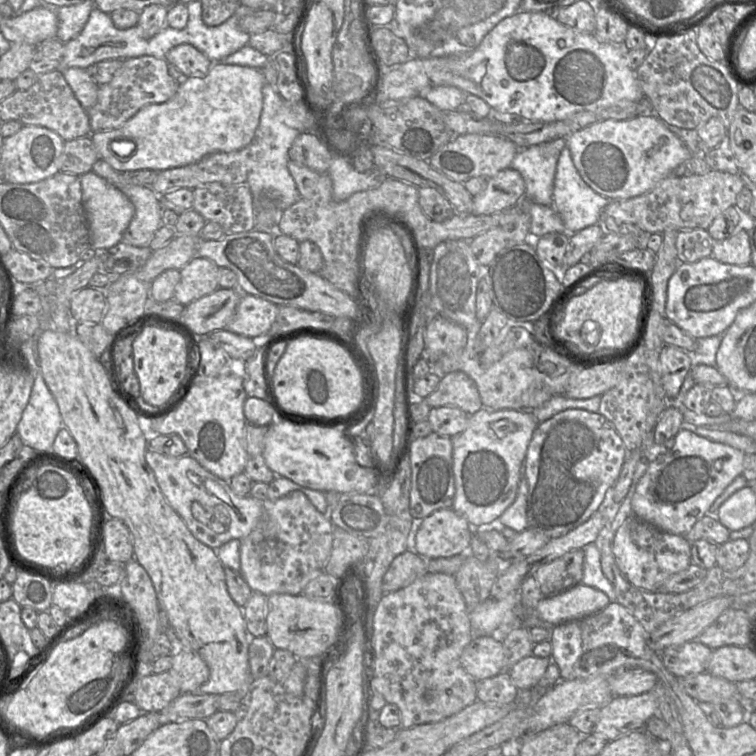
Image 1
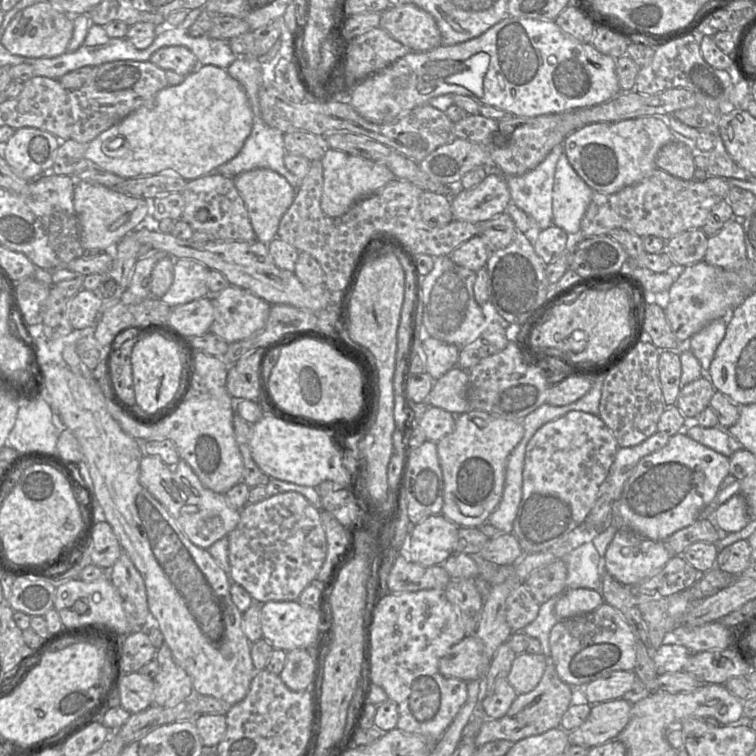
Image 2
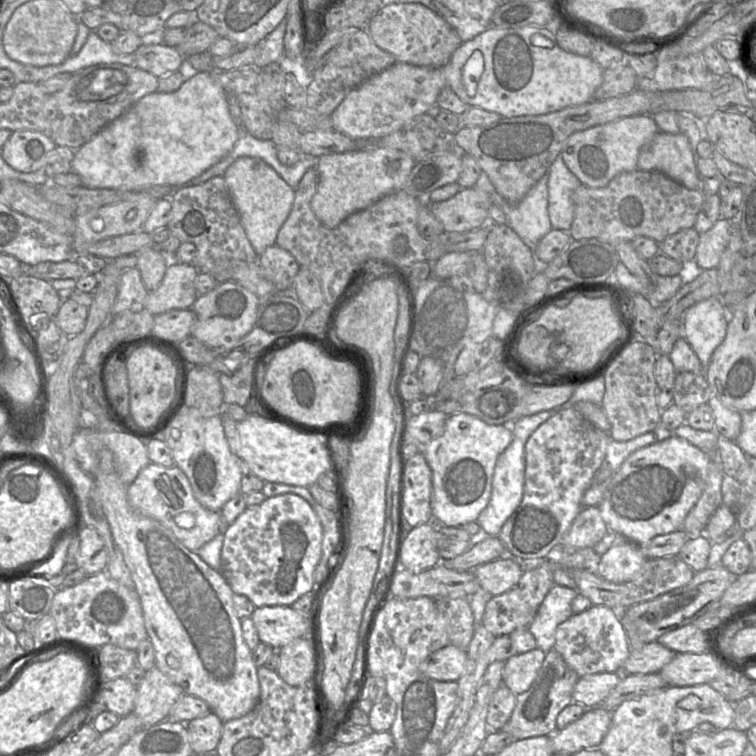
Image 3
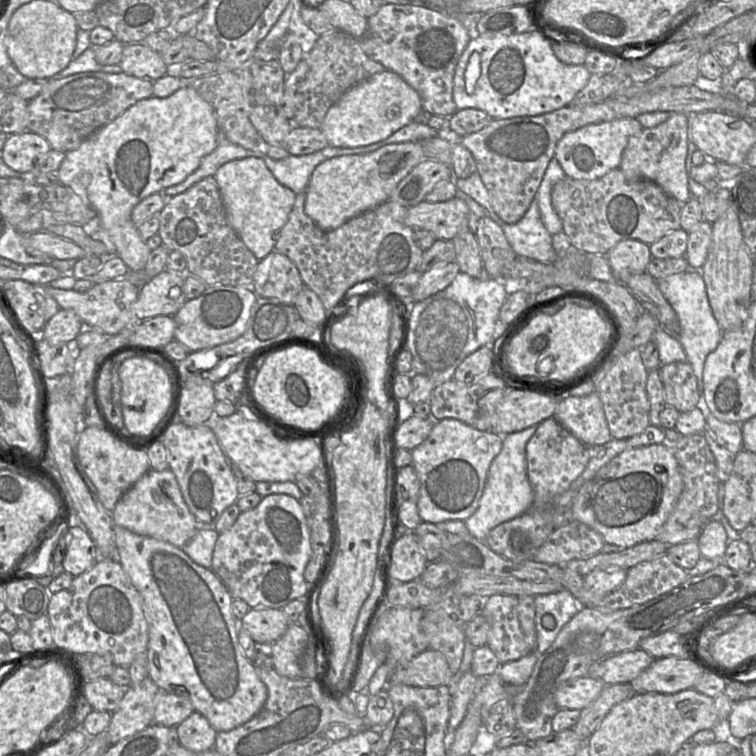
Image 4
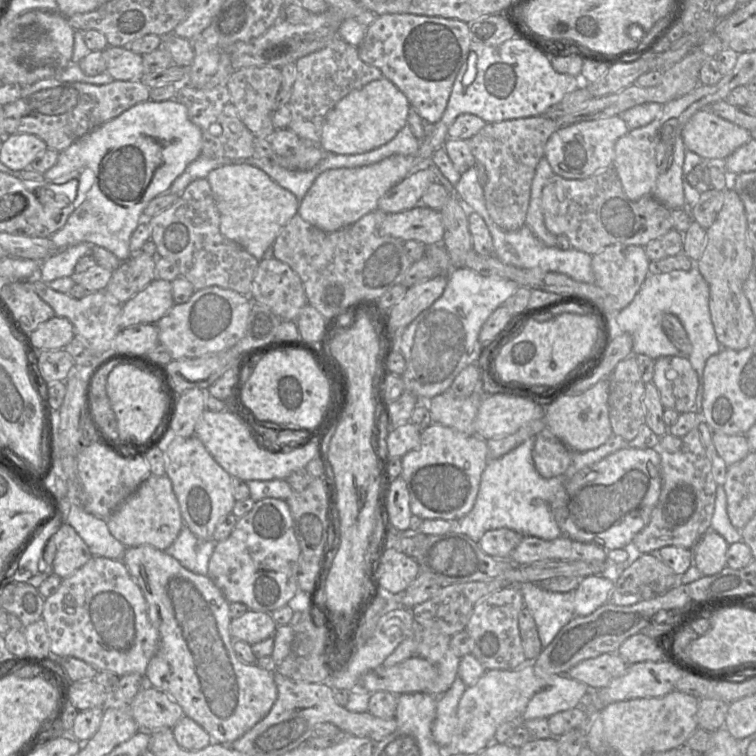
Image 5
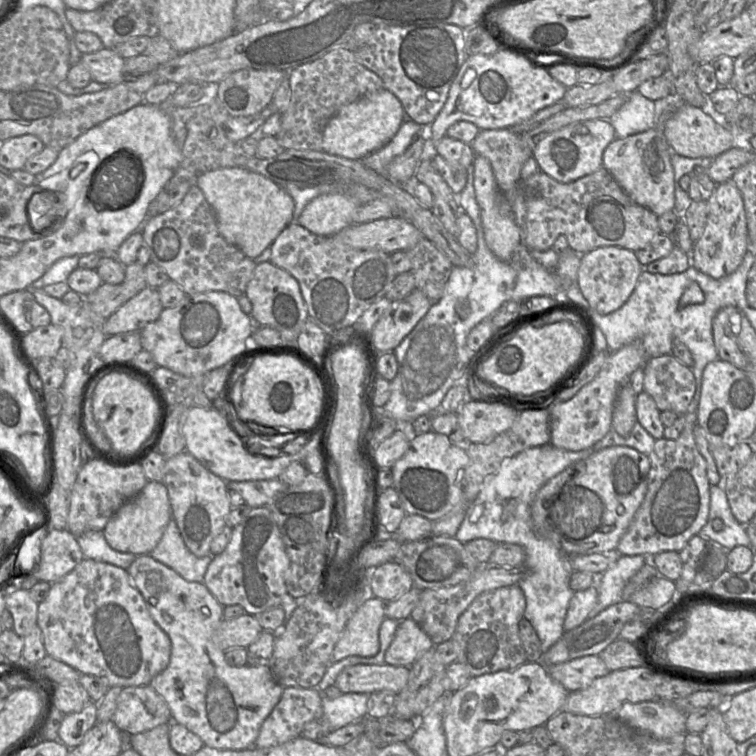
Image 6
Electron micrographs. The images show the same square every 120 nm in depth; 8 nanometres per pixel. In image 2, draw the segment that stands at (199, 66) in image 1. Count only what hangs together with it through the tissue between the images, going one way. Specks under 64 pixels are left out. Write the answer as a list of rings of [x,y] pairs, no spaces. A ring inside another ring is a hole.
[[[167,46],[155,51],[150,62],[163,70],[171,70],[184,76],[201,65],[194,53],[185,46]]]

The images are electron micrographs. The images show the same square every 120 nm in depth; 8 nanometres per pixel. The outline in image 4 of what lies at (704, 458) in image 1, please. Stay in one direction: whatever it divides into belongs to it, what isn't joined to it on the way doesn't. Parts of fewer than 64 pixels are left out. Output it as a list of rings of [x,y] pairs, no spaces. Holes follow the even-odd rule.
[[[668,443],[628,448],[581,486],[572,501],[572,519],[597,530],[605,543],[630,548],[656,539],[682,489],[679,465]]]

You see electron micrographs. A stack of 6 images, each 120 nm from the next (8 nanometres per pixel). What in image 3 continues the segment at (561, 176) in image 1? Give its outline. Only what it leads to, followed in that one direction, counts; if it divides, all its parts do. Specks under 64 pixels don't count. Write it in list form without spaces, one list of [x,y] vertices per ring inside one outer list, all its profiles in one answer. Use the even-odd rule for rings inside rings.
[[[559,154],[548,170],[548,214],[553,229],[569,231],[574,219],[572,194],[582,186]]]

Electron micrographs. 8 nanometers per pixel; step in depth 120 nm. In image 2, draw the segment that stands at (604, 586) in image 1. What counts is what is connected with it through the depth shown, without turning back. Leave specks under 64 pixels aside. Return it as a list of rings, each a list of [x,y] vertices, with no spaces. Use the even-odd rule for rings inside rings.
[[[592,540],[565,554],[562,559],[567,566],[567,589],[589,588],[602,594],[602,558]]]

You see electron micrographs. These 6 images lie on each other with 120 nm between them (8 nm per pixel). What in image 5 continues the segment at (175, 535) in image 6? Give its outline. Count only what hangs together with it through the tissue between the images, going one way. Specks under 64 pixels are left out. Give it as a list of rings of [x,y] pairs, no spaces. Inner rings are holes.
[[[184,524],[176,540],[164,551],[177,559],[186,569],[199,575],[207,575],[215,545],[213,536],[212,539],[202,540]]]

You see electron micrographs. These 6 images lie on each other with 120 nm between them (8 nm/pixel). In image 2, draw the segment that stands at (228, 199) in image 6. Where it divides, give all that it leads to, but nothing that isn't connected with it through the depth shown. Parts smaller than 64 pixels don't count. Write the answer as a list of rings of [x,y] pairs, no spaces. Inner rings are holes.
[[[267,168],[242,172],[233,182],[244,201],[257,241],[268,244],[277,236],[280,220],[294,201],[296,189],[283,176]]]

